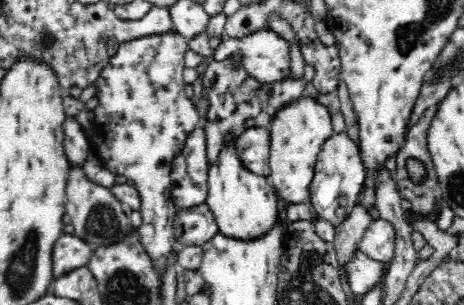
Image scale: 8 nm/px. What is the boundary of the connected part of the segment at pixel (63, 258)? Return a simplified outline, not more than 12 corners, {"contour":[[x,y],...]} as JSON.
{"contour":[[76,234],[54,244],[54,275],[86,266],[93,246]]}

